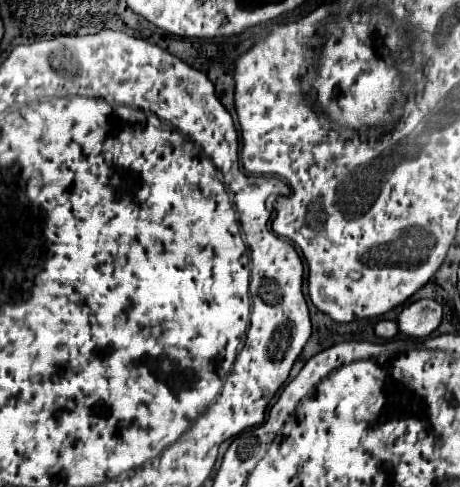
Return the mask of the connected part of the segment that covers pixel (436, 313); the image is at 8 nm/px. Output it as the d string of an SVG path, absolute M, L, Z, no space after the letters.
M419 299L401 311L397 323L401 333L425 339L439 327L441 317L443 317L441 303L437 303L435 299Z

